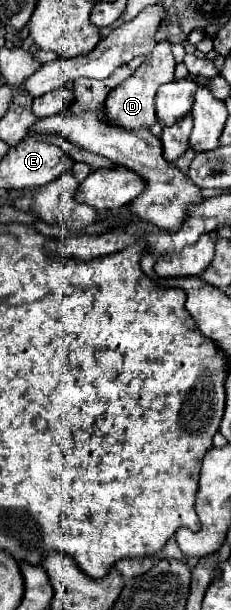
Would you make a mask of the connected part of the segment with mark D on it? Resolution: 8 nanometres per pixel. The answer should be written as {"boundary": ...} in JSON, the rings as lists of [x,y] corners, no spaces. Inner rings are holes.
{"boundary":[[[159,41],[155,49],[145,57],[145,61],[133,71],[133,75],[109,93],[107,105],[105,105],[105,117],[109,119],[109,123],[125,127],[125,129],[139,129],[139,127],[155,125],[157,123],[155,91],[161,85],[173,81],[173,71],[175,71],[175,59],[171,55],[171,43]]]}

